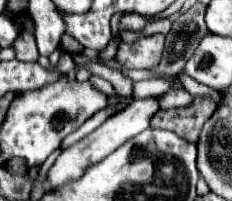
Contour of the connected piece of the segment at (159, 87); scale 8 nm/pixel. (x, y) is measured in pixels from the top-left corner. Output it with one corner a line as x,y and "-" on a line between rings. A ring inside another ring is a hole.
147,79
147,81
137,81
133,85
133,97
141,99
141,97
153,97
153,95
161,95
165,91
169,91
169,83
163,79

